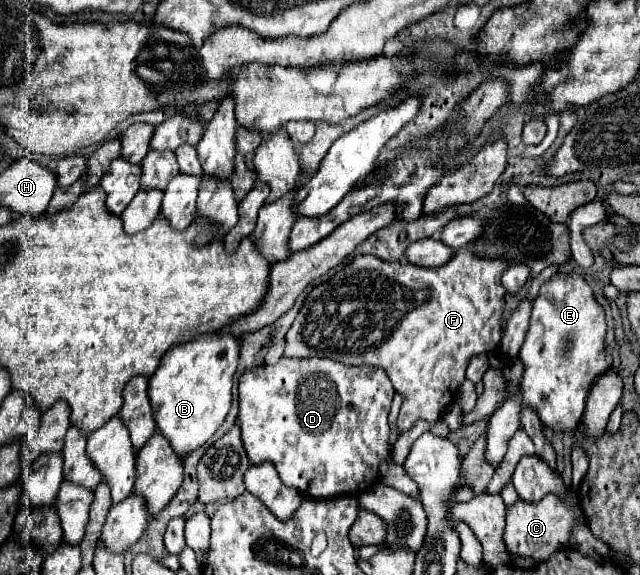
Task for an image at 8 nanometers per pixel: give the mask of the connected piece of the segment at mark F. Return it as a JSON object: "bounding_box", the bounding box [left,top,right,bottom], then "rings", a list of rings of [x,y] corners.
{"bounding_box":[286,248,506,434],"rings":[[[460,248],[454,258],[436,268],[436,270],[430,270],[430,268],[416,268],[412,264],[398,264],[398,262],[382,262],[380,258],[372,256],[372,254],[362,254],[362,256],[356,256],[352,264],[344,266],[338,274],[334,274],[328,282],[322,282],[318,284],[304,300],[292,328],[288,330],[286,334],[286,356],[290,358],[312,358],[312,356],[318,356],[318,358],[330,358],[330,360],[338,360],[342,364],[354,364],[354,366],[378,366],[378,368],[384,368],[388,378],[392,380],[394,384],[394,390],[400,392],[404,396],[404,404],[400,408],[400,414],[398,414],[398,430],[400,434],[406,432],[416,420],[426,420],[430,424],[438,422],[440,420],[440,414],[442,410],[454,402],[454,394],[458,392],[458,388],[462,386],[462,382],[466,380],[464,378],[464,370],[468,366],[468,360],[476,354],[488,354],[496,348],[496,344],[500,342],[500,328],[502,328],[502,308],[504,308],[504,288],[500,284],[500,274],[504,272],[506,264],[504,260],[484,260],[484,258],[476,258],[472,256],[470,248]]]}

